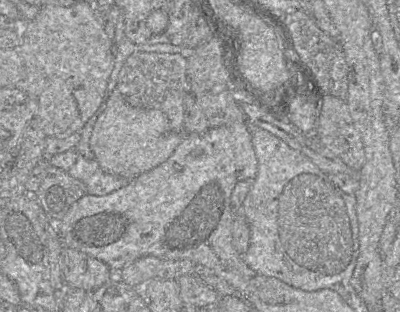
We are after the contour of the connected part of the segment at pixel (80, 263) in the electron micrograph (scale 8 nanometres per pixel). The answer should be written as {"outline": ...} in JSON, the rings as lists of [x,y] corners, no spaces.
{"outline":[[[62,247],[62,277],[66,285],[87,291],[96,290],[111,279],[111,269],[102,261],[76,249]]]}

